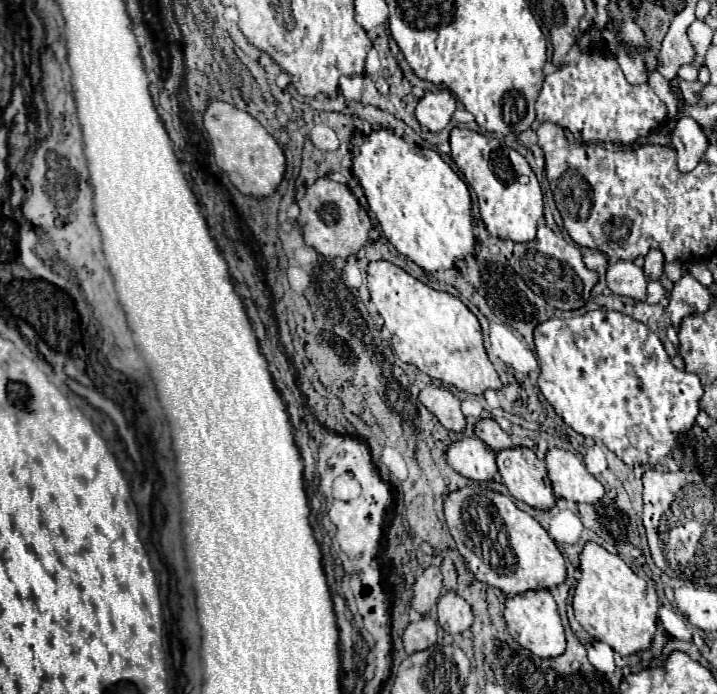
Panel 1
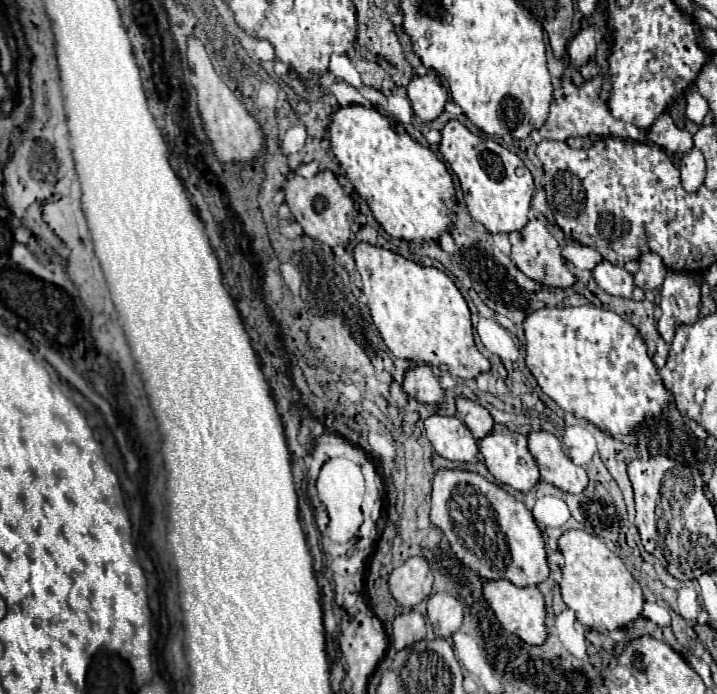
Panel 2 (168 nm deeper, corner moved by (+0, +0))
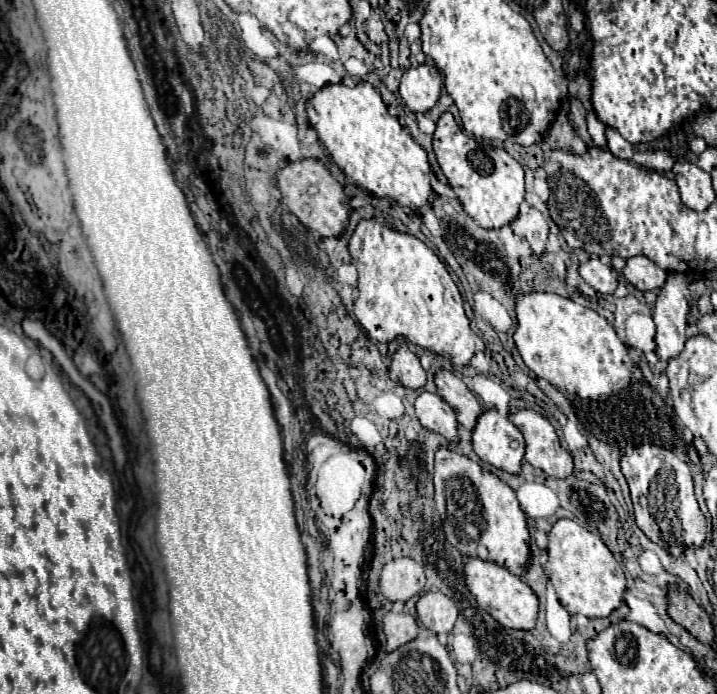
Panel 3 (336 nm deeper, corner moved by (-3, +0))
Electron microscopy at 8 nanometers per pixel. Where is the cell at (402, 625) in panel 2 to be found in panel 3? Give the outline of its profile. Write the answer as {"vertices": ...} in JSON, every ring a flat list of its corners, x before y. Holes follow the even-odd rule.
{"vertices":[[389,612,383,620,383,630,387,634,387,646,389,650,397,650,399,646,411,642,417,638,417,622,411,614,395,614]]}

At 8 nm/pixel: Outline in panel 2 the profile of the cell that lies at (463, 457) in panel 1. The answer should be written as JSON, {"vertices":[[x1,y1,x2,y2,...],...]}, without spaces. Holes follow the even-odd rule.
{"vertices":[[432,414,424,420,424,428,440,456,458,462,472,462,478,456,476,440,456,416]]}

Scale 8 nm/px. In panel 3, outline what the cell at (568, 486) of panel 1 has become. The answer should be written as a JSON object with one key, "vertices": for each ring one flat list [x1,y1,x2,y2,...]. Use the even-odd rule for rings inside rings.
{"vertices":[[519,410,509,420,521,430,527,450,525,460,533,468,543,470,553,478,569,478,573,474,573,456,561,446,555,428,535,410]]}

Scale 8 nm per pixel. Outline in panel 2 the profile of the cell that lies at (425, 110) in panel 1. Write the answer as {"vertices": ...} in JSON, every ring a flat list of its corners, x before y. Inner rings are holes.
{"vertices":[[436,72,414,76,406,90,408,90,414,116,420,118,422,122,432,122,442,114,444,104,448,100,448,90,444,88]]}

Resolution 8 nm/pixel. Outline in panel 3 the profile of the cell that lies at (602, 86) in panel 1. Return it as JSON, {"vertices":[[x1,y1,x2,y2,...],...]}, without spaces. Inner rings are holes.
{"vertices":[[589,112,589,114,587,114,587,128,589,128,589,134,591,134,595,146,605,148,605,146,607,146,607,138,605,138,607,126,597,118,595,112]]}

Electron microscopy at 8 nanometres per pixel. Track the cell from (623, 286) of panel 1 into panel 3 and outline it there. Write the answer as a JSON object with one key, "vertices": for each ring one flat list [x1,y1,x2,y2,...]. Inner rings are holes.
{"vertices":[[593,256,587,264,581,264,579,274,585,278,587,284,591,284,601,294,613,294,617,290,619,282,611,264,601,262,597,256]]}

